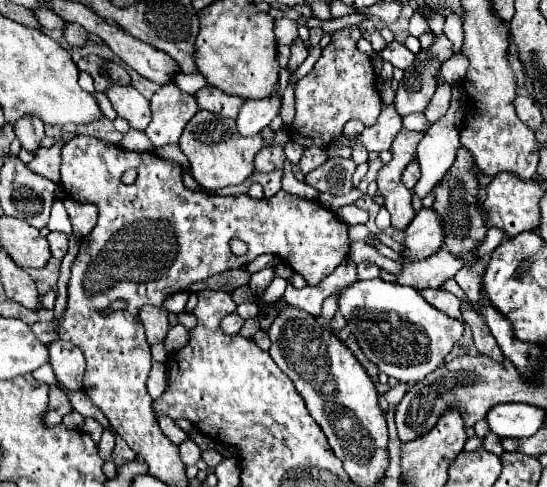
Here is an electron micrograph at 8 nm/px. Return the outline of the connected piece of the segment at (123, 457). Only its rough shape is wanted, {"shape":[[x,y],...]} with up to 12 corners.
{"shape":[[115,430],[113,464],[119,470],[135,460],[135,452],[119,438]]}

